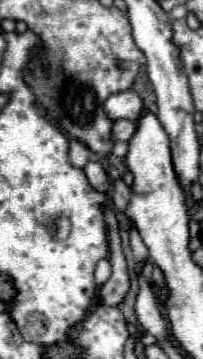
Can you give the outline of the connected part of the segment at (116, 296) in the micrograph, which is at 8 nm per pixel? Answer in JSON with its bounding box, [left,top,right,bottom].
[99,207,129,305]

